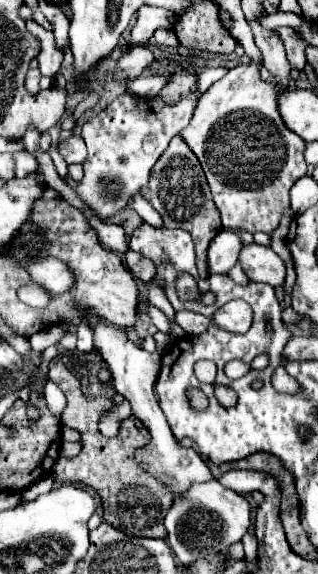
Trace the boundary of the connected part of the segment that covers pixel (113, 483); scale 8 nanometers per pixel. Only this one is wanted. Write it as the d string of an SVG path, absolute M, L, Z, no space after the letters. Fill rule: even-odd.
M54 358L50 362L48 378L54 380L66 394L68 404L62 412L62 424L78 430L80 444L82 444L82 450L76 458L58 458L56 460L52 468L54 480L58 484L80 482L84 486L94 488L104 502L104 520L112 524L114 528L118 528L120 532L126 532L130 536L144 536L144 538L166 538L166 528L162 520L174 496L166 484L162 484L158 478L142 470L134 458L134 450L150 442L150 432L146 430L146 426L138 418L130 416L122 422L120 432L114 438L106 438L98 430L98 422L102 418L104 408L94 408L94 400L88 400L82 394L78 394L80 382L66 368L66 364L60 358Z

